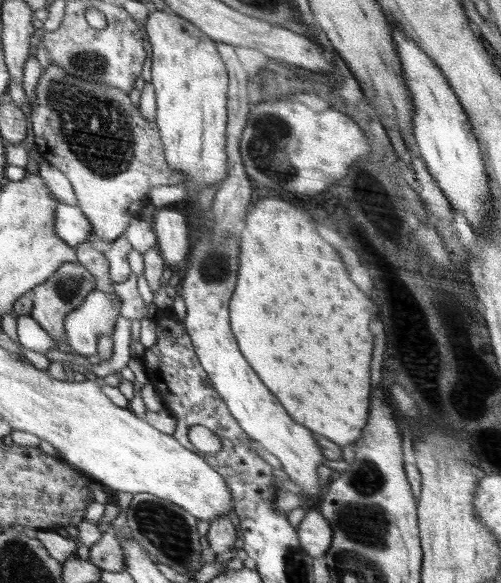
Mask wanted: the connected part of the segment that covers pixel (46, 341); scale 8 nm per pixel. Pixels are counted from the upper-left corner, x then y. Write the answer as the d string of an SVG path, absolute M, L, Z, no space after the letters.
M31 314L18 316L17 338L25 348L40 352L42 355L58 348L57 342L41 328Z

